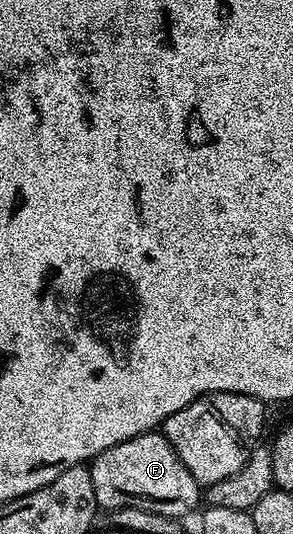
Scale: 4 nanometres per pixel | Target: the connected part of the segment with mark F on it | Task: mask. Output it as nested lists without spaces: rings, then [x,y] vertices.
[[[160,430],[143,432],[129,440],[118,442],[118,446],[110,446],[110,450],[98,454],[96,459],[91,461],[90,467],[94,482],[94,498],[101,509],[137,508],[150,510],[154,514],[183,518],[190,515],[195,510],[196,503],[201,503],[202,500],[201,485],[197,484],[190,470],[186,470],[178,454],[174,454],[170,442]]]

